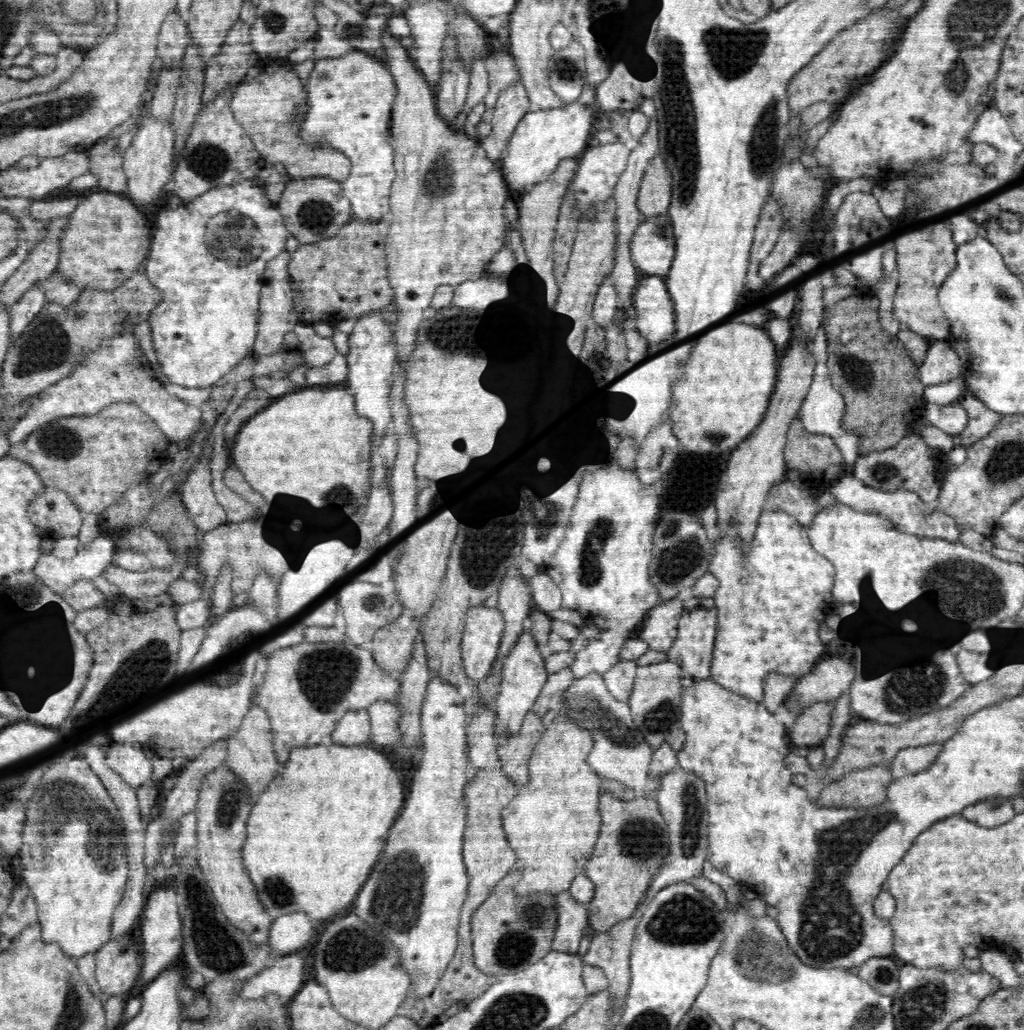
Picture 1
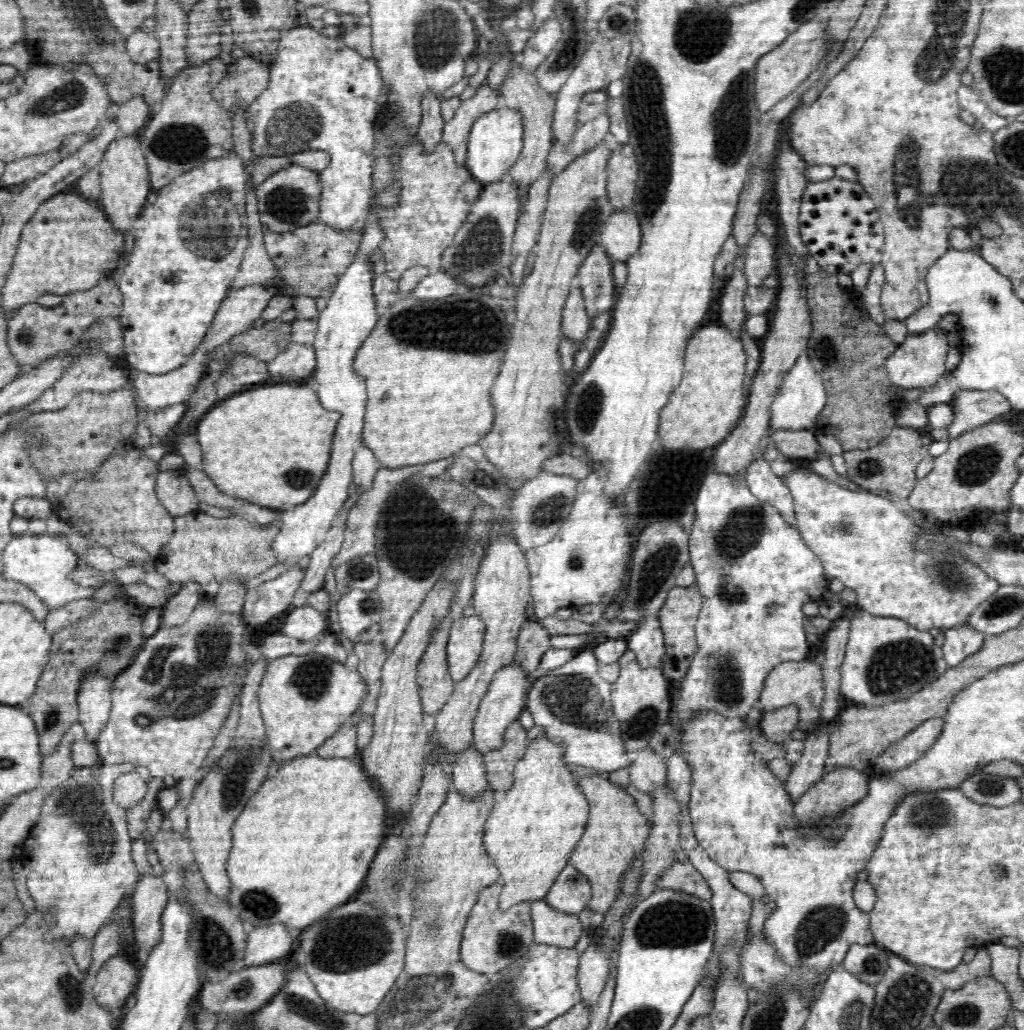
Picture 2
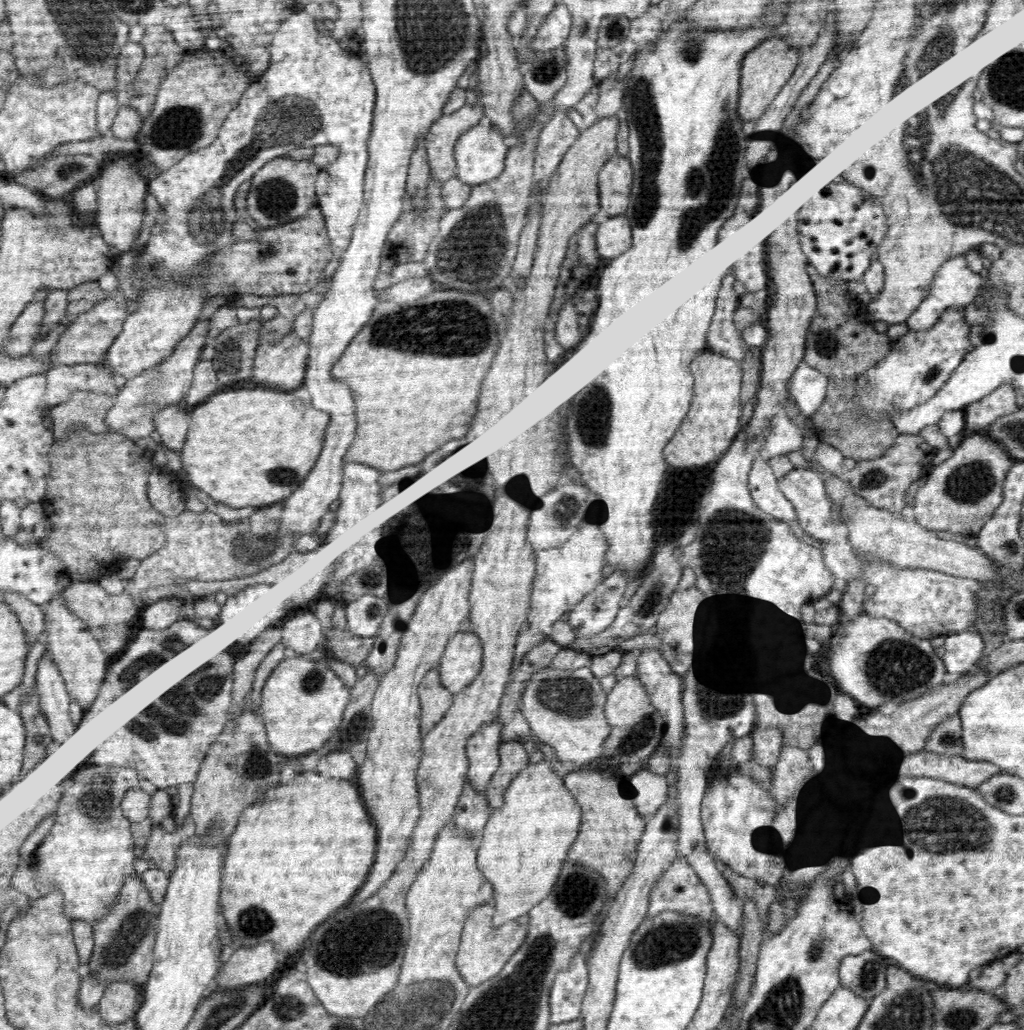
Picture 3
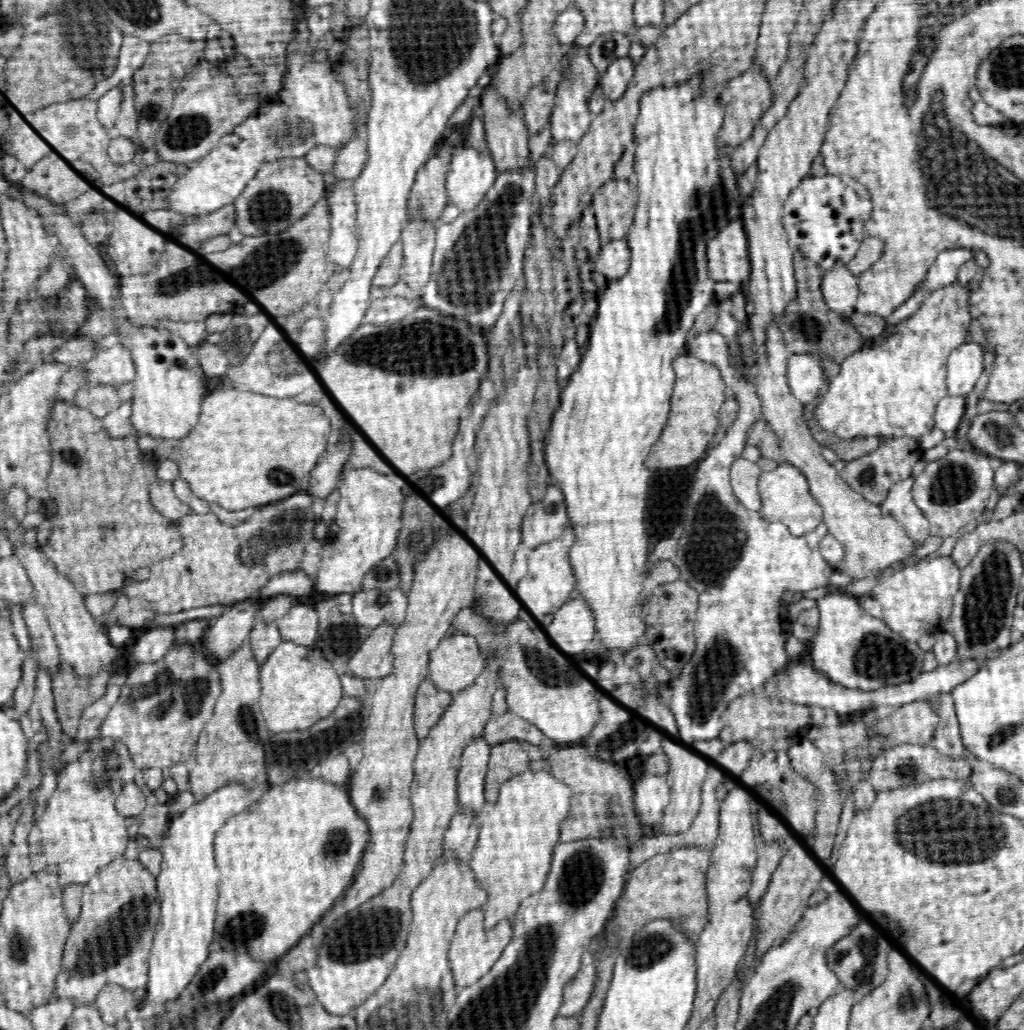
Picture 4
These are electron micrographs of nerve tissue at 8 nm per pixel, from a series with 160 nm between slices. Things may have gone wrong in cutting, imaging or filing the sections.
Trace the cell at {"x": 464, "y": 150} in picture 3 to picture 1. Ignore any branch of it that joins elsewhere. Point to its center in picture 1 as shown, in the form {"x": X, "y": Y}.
{"x": 545, "y": 139}

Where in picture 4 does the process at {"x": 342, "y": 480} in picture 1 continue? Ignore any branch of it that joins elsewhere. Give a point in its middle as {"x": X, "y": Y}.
{"x": 249, "y": 450}

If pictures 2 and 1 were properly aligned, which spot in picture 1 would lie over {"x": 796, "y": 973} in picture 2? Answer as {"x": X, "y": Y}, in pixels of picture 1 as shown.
{"x": 803, "y": 987}

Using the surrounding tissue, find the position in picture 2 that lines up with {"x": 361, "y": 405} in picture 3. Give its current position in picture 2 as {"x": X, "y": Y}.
{"x": 364, "y": 409}

